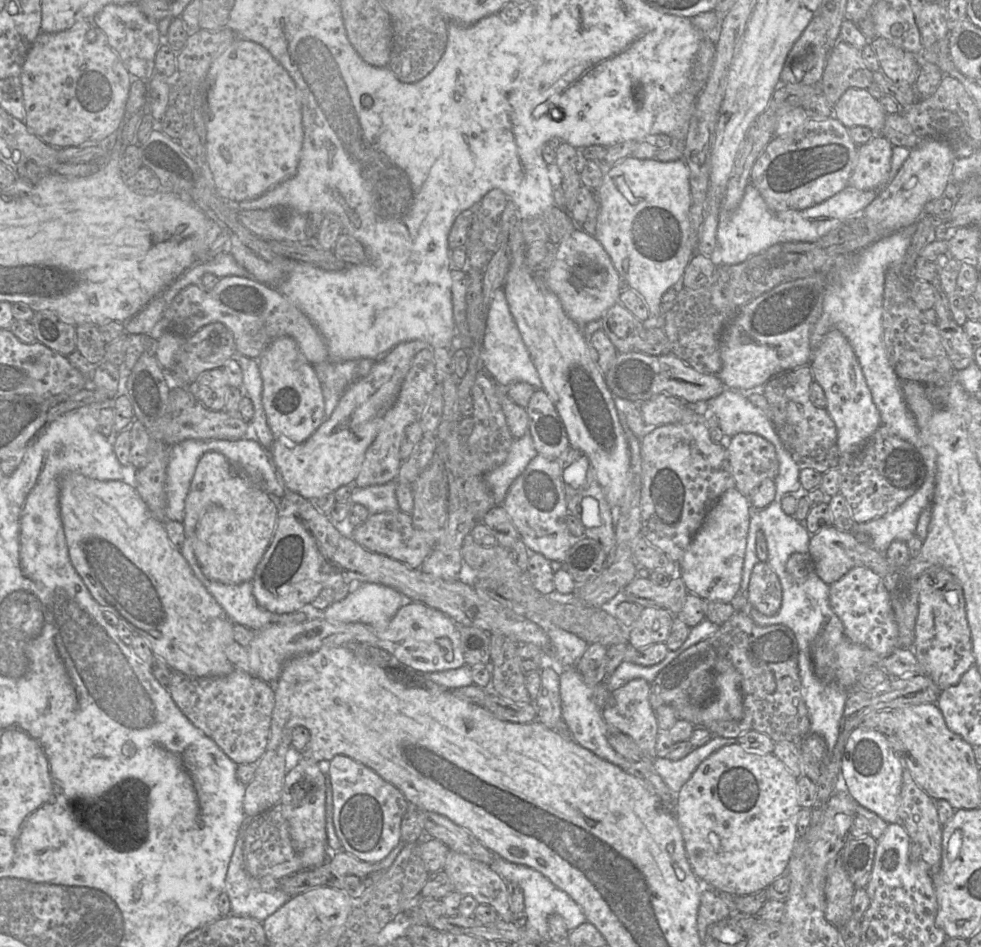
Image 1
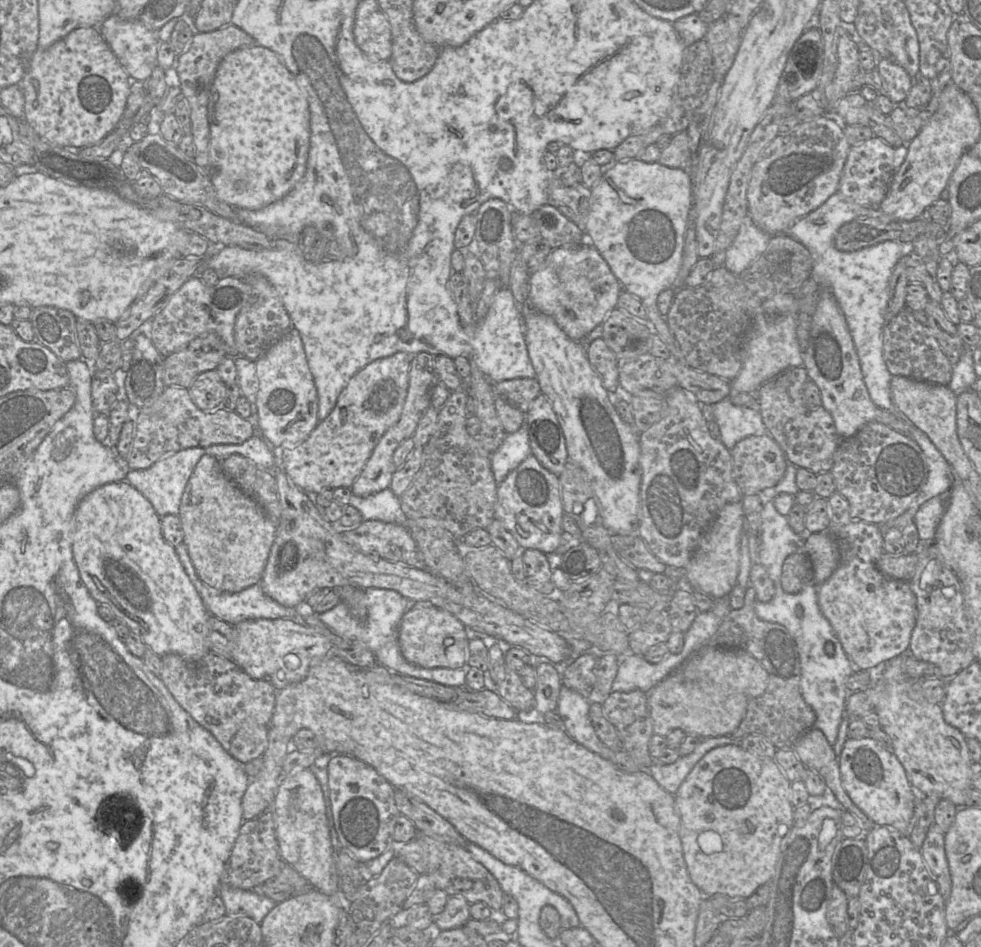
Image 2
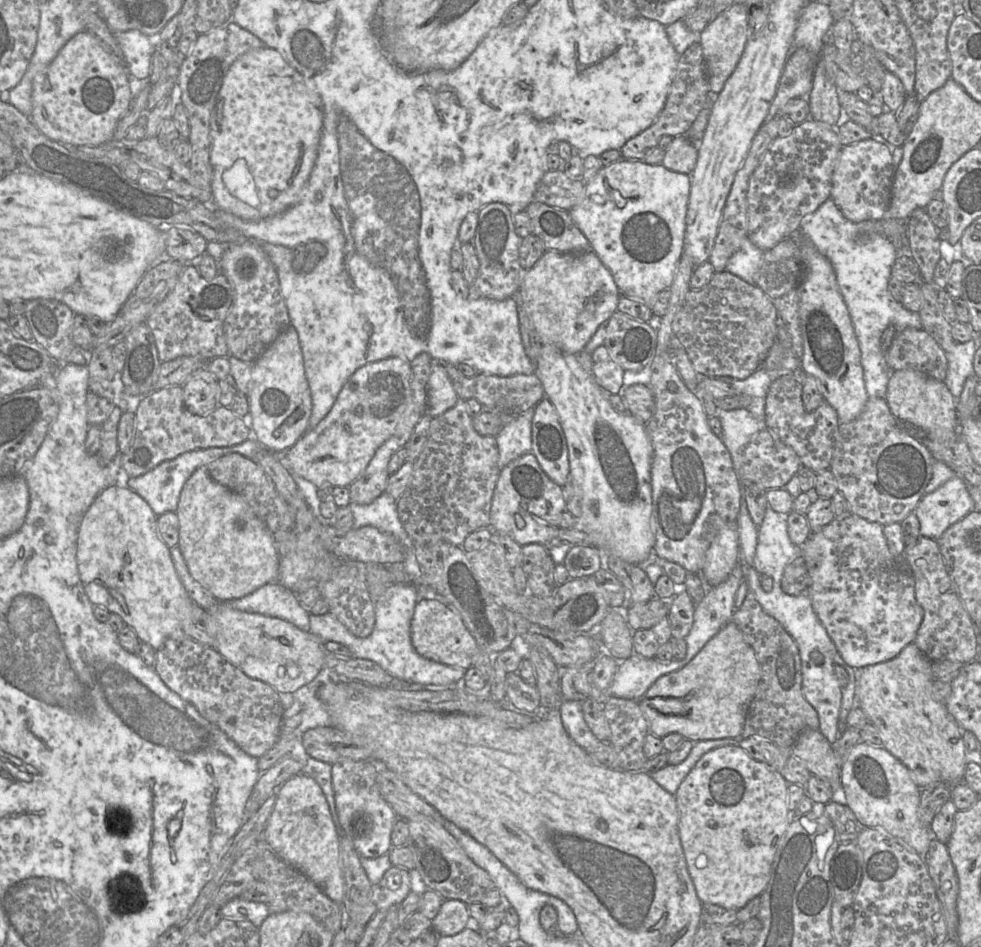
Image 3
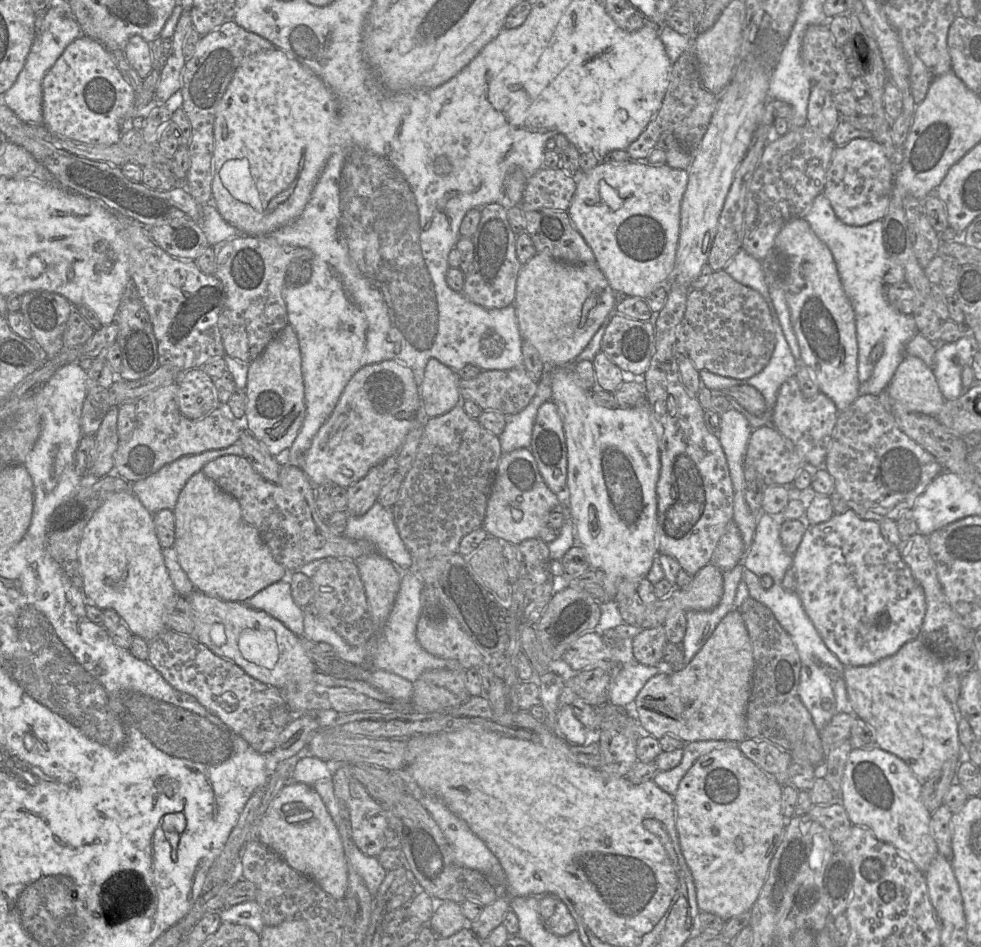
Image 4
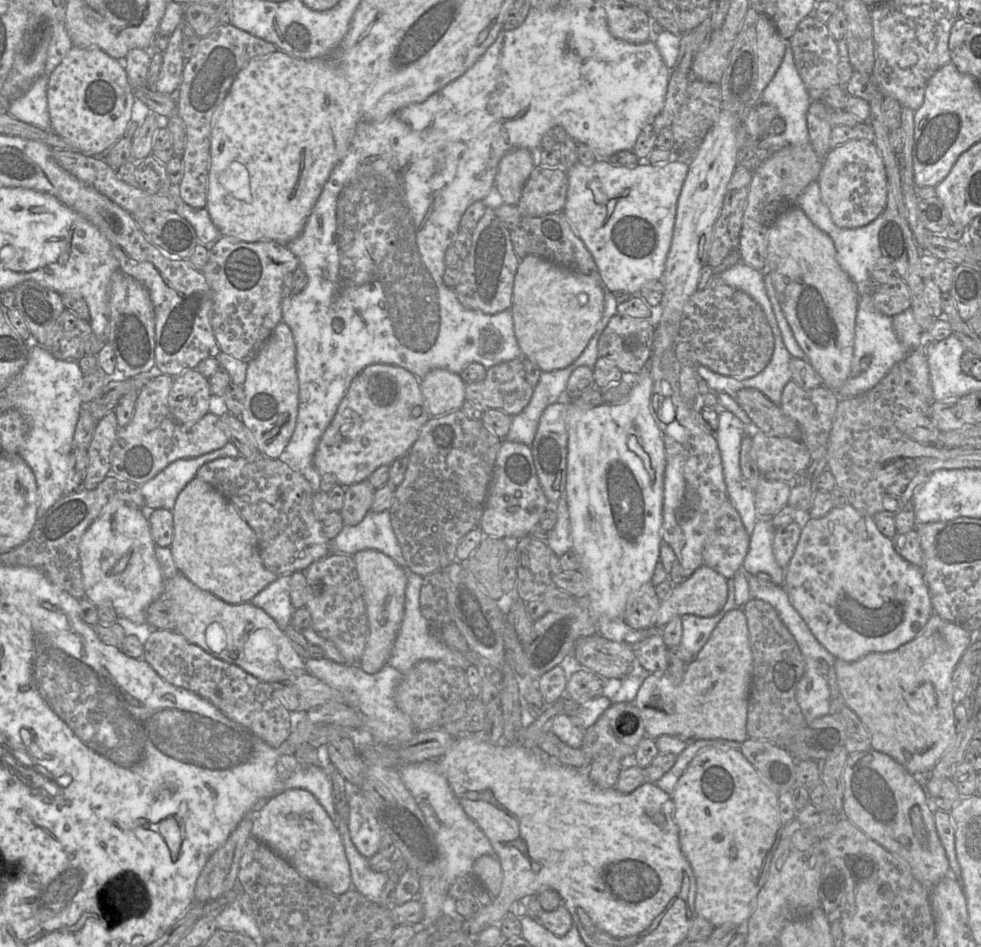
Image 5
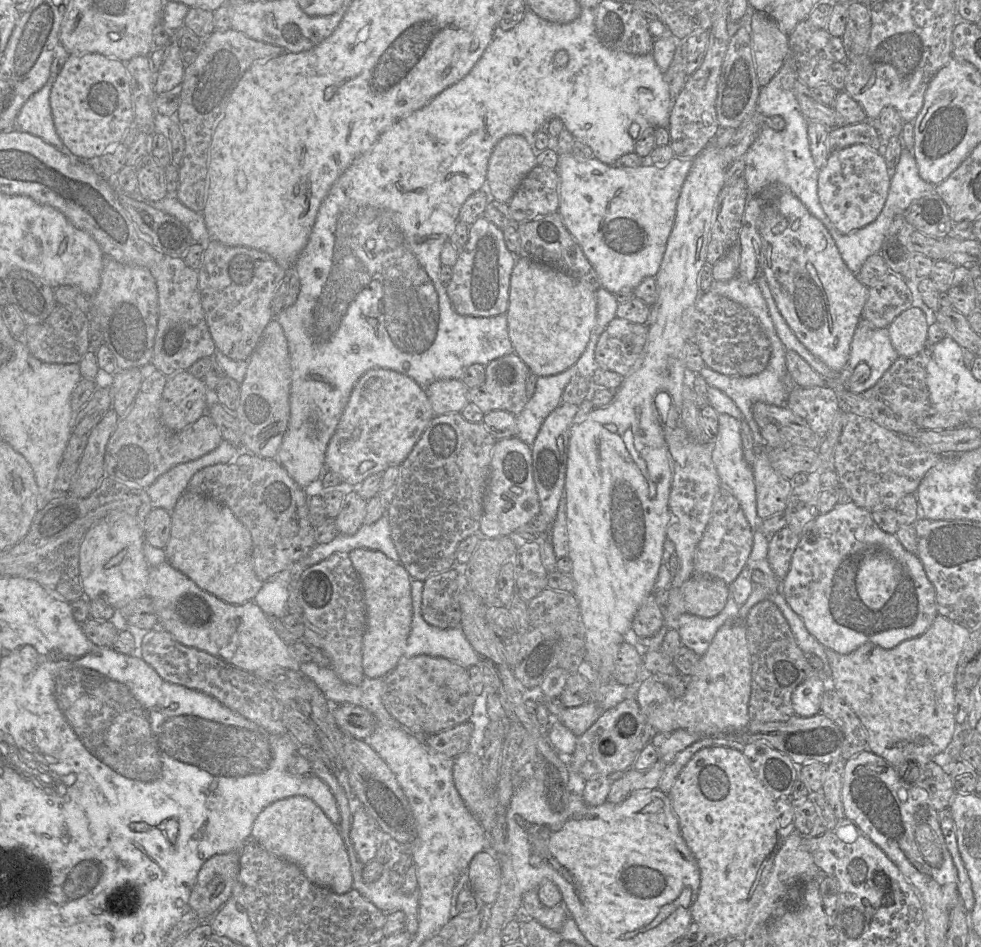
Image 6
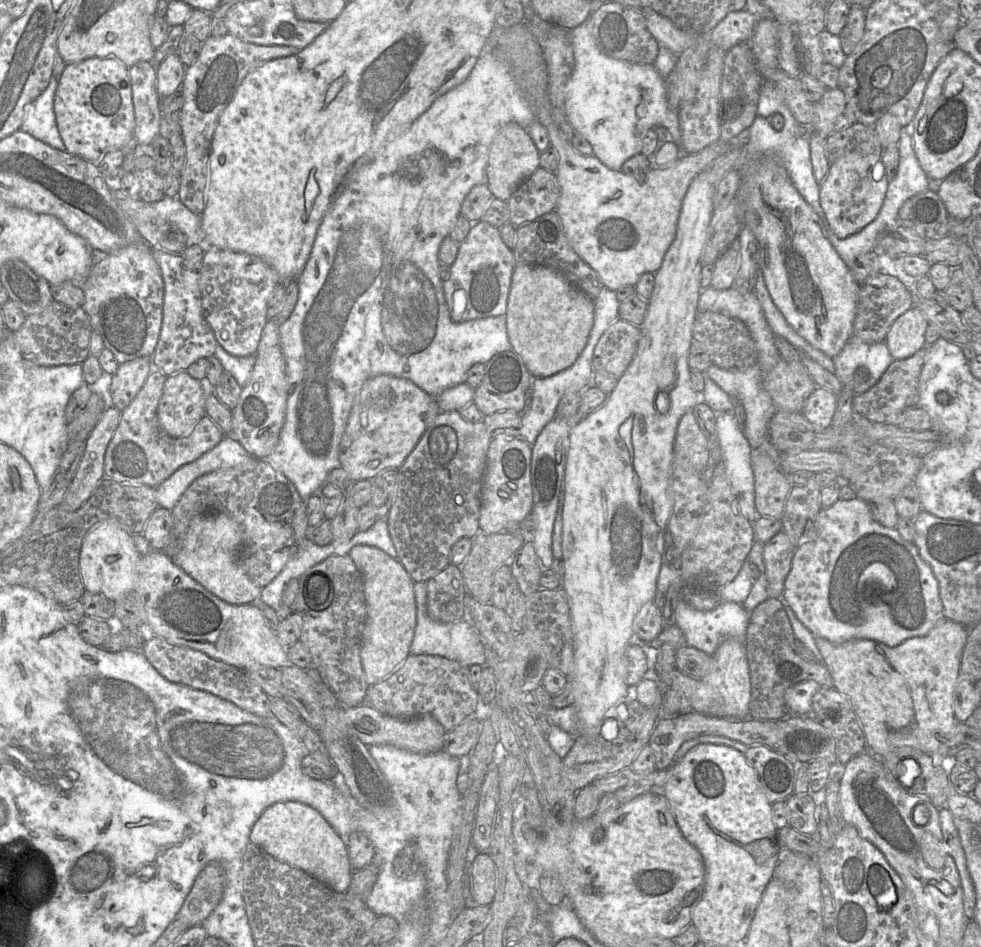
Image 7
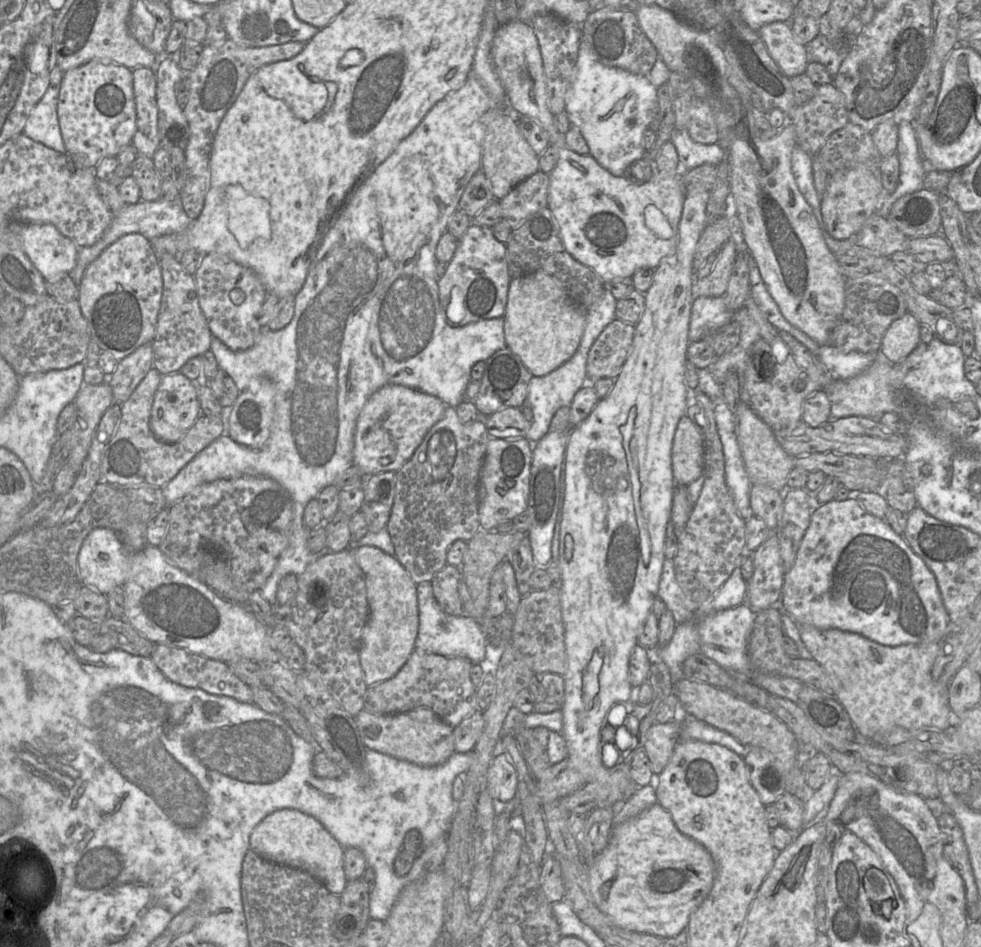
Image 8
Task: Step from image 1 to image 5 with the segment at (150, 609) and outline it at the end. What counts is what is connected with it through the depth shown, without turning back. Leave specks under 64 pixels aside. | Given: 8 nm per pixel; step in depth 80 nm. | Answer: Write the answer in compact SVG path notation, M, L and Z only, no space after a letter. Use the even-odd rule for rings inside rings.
M121 500L107 503L83 534L79 557L86 599L97 607L113 607L120 617L141 625L146 623L148 606L163 594L164 577L155 555L145 509Z

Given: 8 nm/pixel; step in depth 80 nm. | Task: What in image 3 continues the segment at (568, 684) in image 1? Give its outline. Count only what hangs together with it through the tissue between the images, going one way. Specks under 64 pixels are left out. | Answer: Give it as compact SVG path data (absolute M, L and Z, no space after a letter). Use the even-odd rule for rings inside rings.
M562 700L560 703L562 724L568 735L583 749L597 747L599 740L588 727L583 711L582 701Z

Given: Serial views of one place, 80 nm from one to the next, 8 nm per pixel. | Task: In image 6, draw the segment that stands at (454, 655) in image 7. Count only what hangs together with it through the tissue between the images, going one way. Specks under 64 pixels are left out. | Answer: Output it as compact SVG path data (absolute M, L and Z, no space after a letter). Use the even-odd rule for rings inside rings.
M412 579L411 581L411 597L413 616L411 623L411 631L407 639L403 658L411 658L418 655L428 655L433 657L442 657L451 660L465 668L469 668L472 665L479 665L482 659L477 652L473 649L463 630L460 626L456 626L448 629L440 629L438 627L428 624L422 615L422 592L424 587L424 581L418 579Z

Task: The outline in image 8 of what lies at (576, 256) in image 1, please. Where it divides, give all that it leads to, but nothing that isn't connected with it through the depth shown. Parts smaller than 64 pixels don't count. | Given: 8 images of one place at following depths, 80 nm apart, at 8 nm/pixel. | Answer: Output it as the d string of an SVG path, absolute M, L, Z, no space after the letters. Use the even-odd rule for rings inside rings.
M542 271L511 278L503 319L506 347L517 355L531 375L536 377L549 374L574 355L586 323L585 312L571 301L561 282Z

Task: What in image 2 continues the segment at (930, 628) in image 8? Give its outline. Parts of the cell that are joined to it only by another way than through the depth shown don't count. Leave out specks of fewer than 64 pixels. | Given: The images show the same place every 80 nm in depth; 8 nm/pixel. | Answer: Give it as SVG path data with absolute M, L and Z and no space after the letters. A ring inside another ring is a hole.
M852 519L846 525L831 524L828 530L837 542L840 559L832 575L818 586L818 605L848 659L857 670L870 670L909 653L917 617L916 596L909 581L888 577L876 567L884 553L881 526Z

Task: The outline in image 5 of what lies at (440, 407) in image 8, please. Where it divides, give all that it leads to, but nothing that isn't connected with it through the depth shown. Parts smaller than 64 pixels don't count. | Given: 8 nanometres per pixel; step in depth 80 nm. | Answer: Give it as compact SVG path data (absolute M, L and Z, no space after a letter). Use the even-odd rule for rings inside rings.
M372 364L365 367L351 382L336 414L323 433L313 458L313 467L319 475L333 474L344 488L359 483L380 466L391 463L408 454L430 415L421 393L420 380L406 369Z

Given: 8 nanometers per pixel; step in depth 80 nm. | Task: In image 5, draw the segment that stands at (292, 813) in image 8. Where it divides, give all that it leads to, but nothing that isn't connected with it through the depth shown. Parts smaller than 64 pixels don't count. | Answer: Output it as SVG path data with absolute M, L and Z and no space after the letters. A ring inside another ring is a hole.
M289 789L267 800L256 814L251 836L287 860L303 877L341 895L352 888L349 861L337 826L317 799L303 789Z

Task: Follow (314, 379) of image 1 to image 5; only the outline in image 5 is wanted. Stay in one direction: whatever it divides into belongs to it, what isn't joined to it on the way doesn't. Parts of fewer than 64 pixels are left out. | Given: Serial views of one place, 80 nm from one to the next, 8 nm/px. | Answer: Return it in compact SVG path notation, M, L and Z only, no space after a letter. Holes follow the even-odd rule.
M283 321L279 322L256 356L247 364L246 380L243 384L245 402L239 418L252 432L259 451L271 459L278 459L294 432L299 404L296 346L289 326Z

